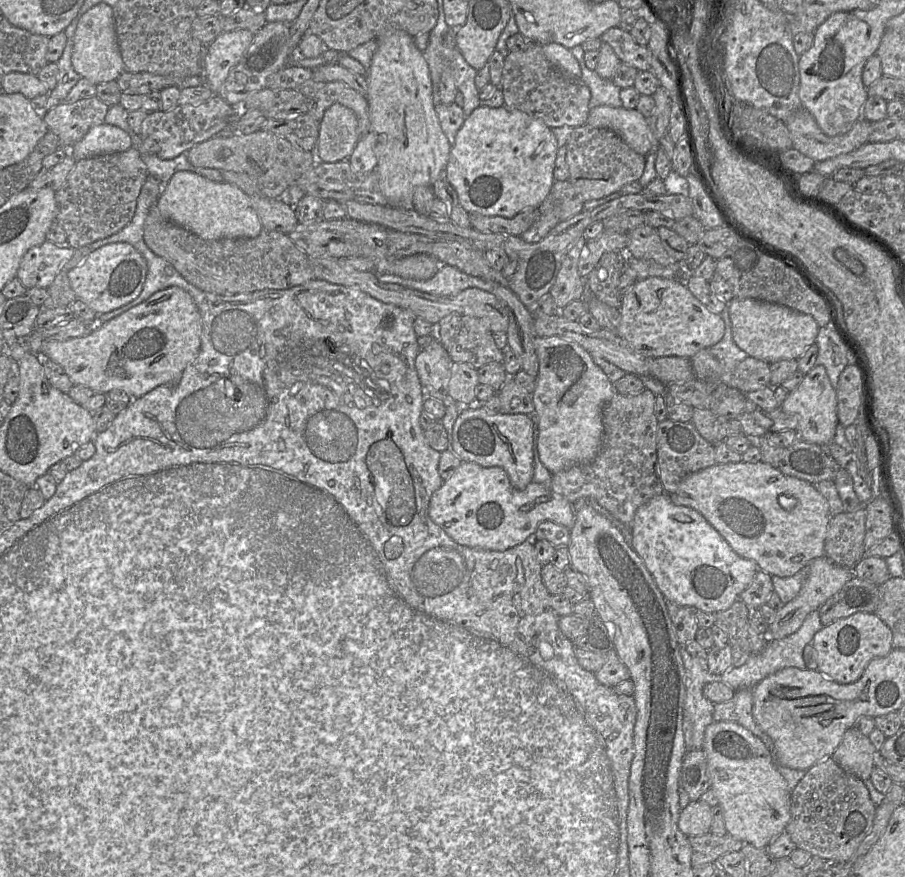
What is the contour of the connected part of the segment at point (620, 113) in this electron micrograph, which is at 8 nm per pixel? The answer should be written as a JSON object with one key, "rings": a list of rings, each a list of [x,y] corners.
{"rings":[[[597,106],[588,113],[587,124],[615,132],[631,149],[646,157],[660,145],[651,133],[647,119],[636,109]]]}

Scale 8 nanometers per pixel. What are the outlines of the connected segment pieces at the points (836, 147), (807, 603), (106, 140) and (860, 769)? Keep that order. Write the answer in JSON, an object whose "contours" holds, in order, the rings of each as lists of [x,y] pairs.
{"contours":[[[[803,107],[792,112],[786,127],[792,139],[792,148],[815,162],[849,153],[869,140],[871,122],[860,119],[845,134],[827,136],[814,117]]],[[[826,556],[815,558],[810,563],[807,578],[798,593],[790,602],[777,610],[775,620],[764,633],[764,640],[770,642],[796,632],[809,613],[819,608],[833,595],[835,595],[854,576],[853,569],[848,569],[831,562]]],[[[104,123],[91,128],[69,152],[77,162],[98,155],[124,152],[131,147],[132,141],[128,133],[117,126]]],[[[851,727],[844,733],[831,758],[847,773],[865,780],[869,779],[874,767],[875,751],[868,736],[861,734],[856,727]]]]}

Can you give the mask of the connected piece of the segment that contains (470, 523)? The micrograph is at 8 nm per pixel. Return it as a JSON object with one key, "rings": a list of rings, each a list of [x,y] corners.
{"rings":[[[462,462],[453,475],[443,481],[429,502],[429,517],[456,543],[470,548],[505,551],[532,540],[538,525],[552,521],[571,529],[575,521],[573,505],[563,496],[532,481],[525,489],[515,489],[501,467],[483,467],[474,462]]]}

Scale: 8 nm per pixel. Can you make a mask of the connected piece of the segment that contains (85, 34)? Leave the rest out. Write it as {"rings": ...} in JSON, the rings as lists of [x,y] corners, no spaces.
{"rings":[[[99,3],[81,16],[73,37],[71,62],[82,78],[96,85],[116,80],[125,71],[115,31],[113,7]]]}

